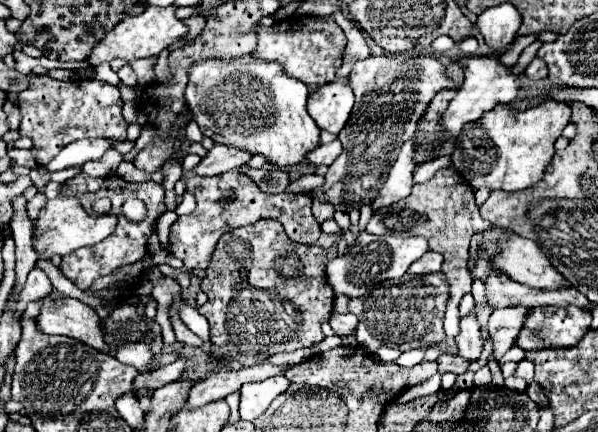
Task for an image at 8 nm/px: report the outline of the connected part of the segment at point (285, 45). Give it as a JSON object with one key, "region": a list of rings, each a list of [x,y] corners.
{"region":[[[290,16],[272,26],[258,28],[258,48],[254,56],[262,60],[276,60],[284,70],[308,86],[322,86],[332,82],[336,62],[346,48],[346,36],[332,16]]]}

